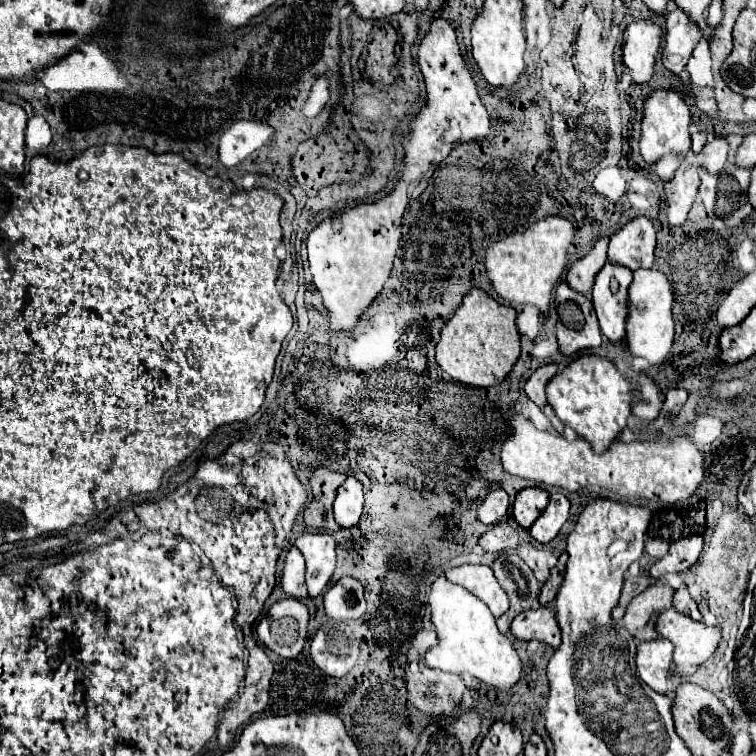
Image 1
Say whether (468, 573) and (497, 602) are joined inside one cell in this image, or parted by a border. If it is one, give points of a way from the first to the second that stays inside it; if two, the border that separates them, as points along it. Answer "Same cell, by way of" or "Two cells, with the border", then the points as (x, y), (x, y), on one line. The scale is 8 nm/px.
Same cell, by way of (496, 602)

